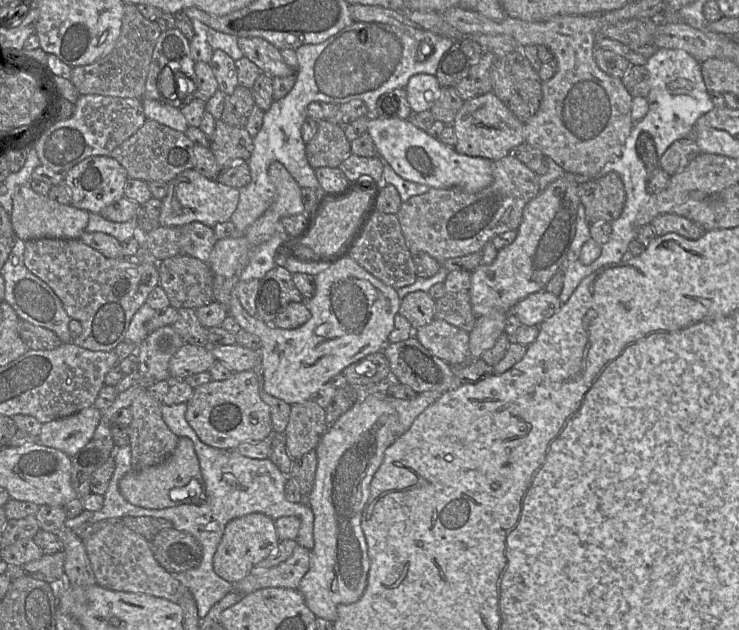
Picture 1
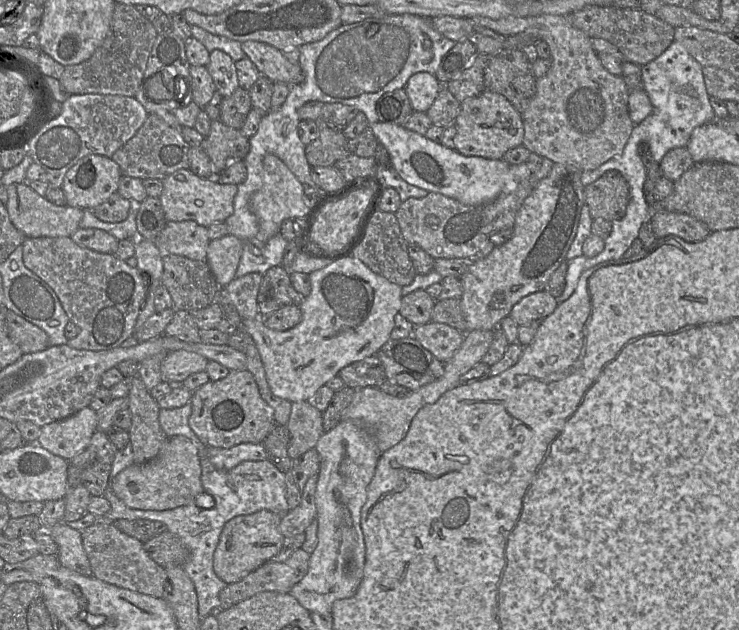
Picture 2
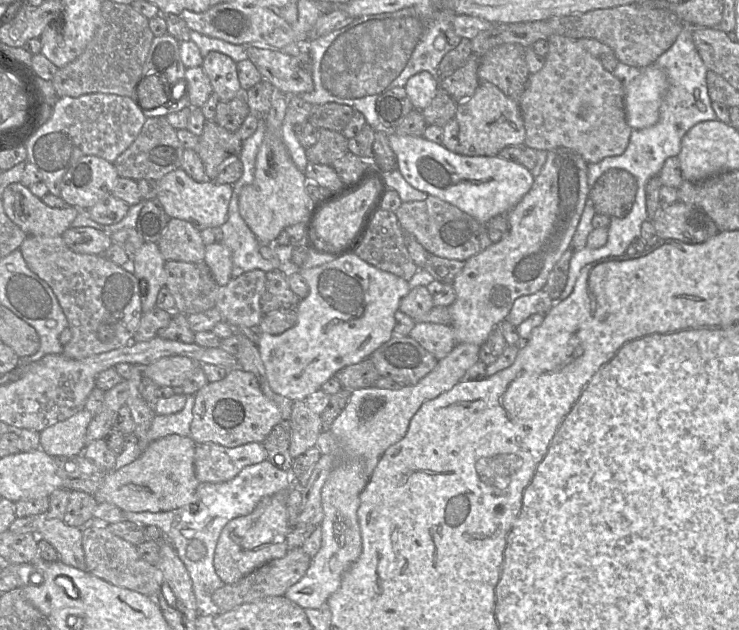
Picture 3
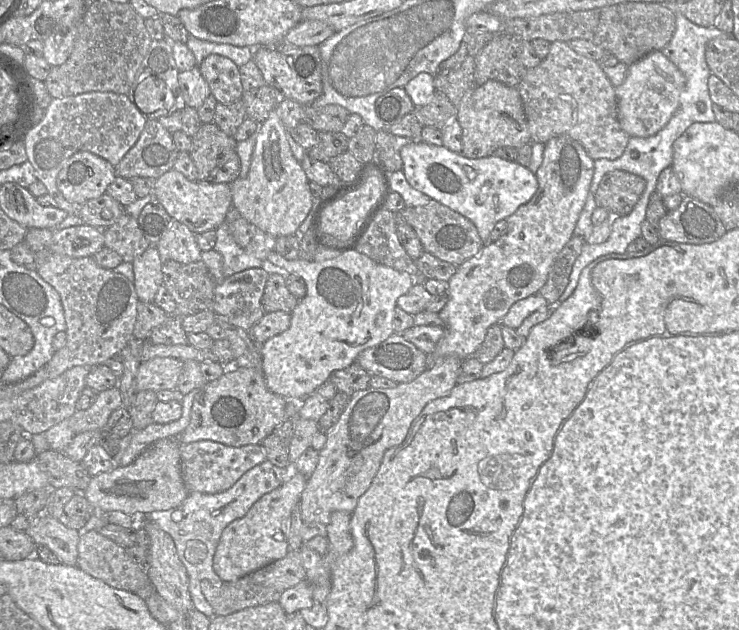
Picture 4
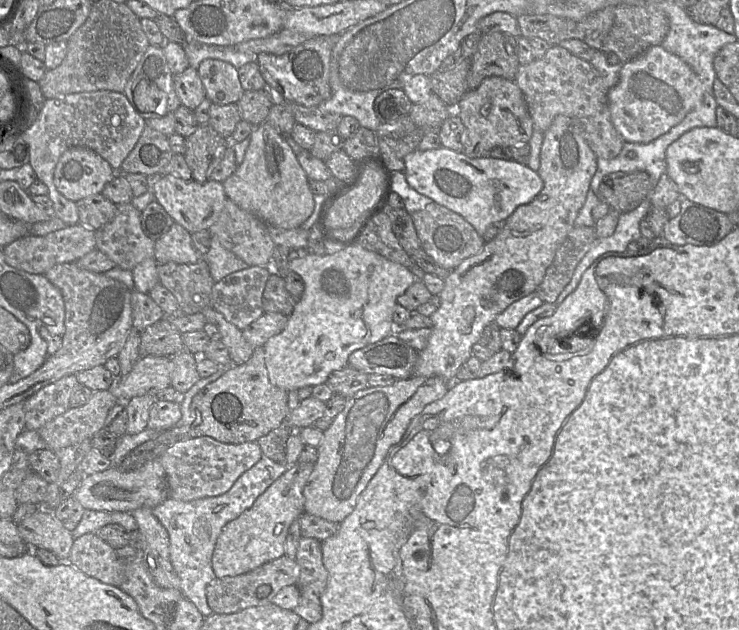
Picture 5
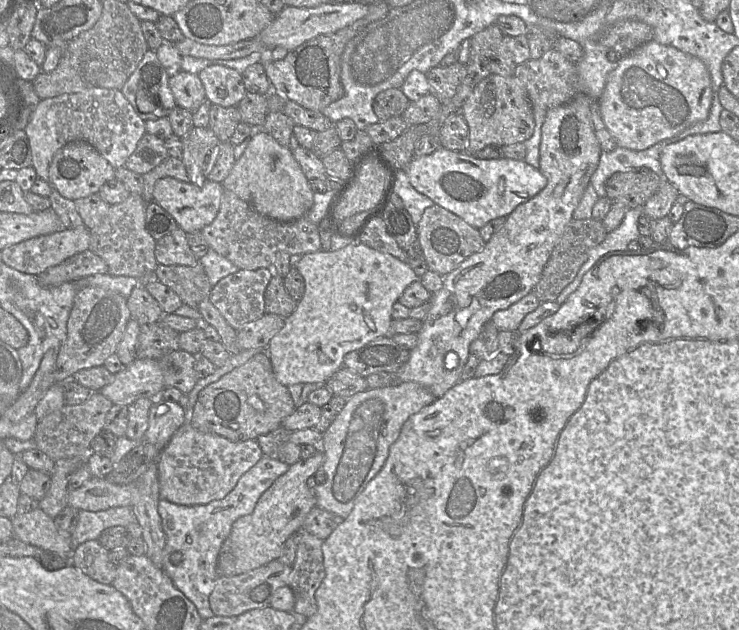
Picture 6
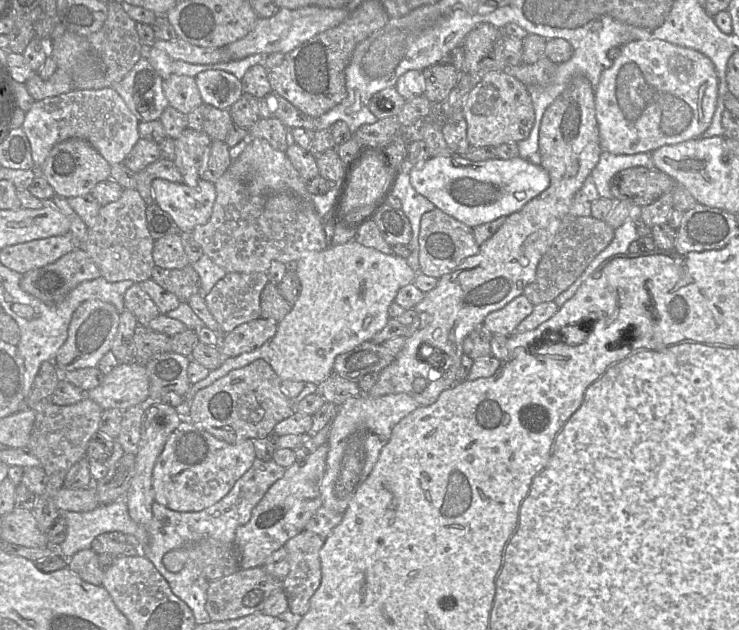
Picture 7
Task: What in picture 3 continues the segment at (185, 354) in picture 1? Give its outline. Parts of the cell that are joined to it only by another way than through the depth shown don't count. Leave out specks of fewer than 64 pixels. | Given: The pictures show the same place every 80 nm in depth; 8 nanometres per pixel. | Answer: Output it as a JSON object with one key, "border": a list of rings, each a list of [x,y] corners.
{"border":[[[172,355],[145,366],[142,375],[150,378],[158,387],[169,386],[180,389],[184,381],[198,367],[199,364],[189,357]]]}

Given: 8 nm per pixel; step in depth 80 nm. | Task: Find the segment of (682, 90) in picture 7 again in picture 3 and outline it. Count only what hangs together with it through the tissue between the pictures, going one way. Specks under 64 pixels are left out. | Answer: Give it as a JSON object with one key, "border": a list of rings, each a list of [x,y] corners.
{"border":[[[651,64],[625,85],[625,112],[628,125],[634,129],[653,126],[659,119],[659,108],[668,87],[665,72]]]}

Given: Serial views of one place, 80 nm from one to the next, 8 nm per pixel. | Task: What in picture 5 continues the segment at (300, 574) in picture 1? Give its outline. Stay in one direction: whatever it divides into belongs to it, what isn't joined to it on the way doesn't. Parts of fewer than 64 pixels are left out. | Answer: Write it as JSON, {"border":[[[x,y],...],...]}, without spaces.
{"border":[[[283,555],[247,573],[216,578],[206,587],[206,599],[213,613],[233,614],[249,607],[272,603],[276,594],[289,585],[296,585],[296,561]]]}

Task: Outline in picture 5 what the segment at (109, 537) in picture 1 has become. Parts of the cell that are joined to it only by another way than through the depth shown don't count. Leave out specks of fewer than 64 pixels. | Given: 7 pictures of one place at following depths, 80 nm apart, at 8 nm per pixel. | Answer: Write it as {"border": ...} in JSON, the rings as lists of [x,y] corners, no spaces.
{"border":[[[95,533],[75,539],[69,562],[102,583],[120,587],[125,581],[125,564],[118,559],[116,549]]]}

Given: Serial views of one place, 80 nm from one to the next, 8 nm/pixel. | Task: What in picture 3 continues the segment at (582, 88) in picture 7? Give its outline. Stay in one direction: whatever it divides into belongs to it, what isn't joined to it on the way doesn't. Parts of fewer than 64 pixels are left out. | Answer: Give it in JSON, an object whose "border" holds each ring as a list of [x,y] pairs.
{"border":[[[560,147],[548,151],[546,162],[535,177],[531,189],[520,202],[507,213],[508,232],[497,243],[469,258],[452,284],[456,300],[450,306],[452,328],[457,344],[469,343],[481,346],[486,342],[493,327],[506,320],[514,301],[525,295],[542,290],[549,273],[571,246],[590,187],[587,182],[588,163],[575,151]]]}

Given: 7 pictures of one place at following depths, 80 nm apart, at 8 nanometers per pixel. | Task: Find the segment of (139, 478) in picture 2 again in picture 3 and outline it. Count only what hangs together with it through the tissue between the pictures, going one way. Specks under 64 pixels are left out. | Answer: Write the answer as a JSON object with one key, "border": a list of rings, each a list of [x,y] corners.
{"border":[[[171,434],[151,442],[141,455],[129,465],[106,474],[99,491],[94,495],[97,502],[108,502],[123,512],[164,512],[185,505],[196,504],[196,489],[199,484],[195,476],[194,453],[196,443],[190,436]]]}

